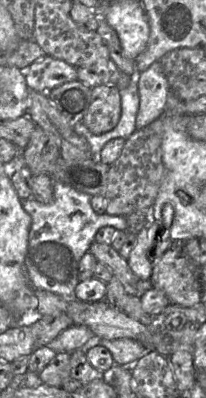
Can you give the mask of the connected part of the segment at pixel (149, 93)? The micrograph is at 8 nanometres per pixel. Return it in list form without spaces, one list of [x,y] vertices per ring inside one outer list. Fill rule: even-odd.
[[[160,61],[154,62],[146,71],[136,76],[140,97],[139,110],[136,117],[136,129],[142,129],[165,112],[171,102],[171,94],[167,78]]]

